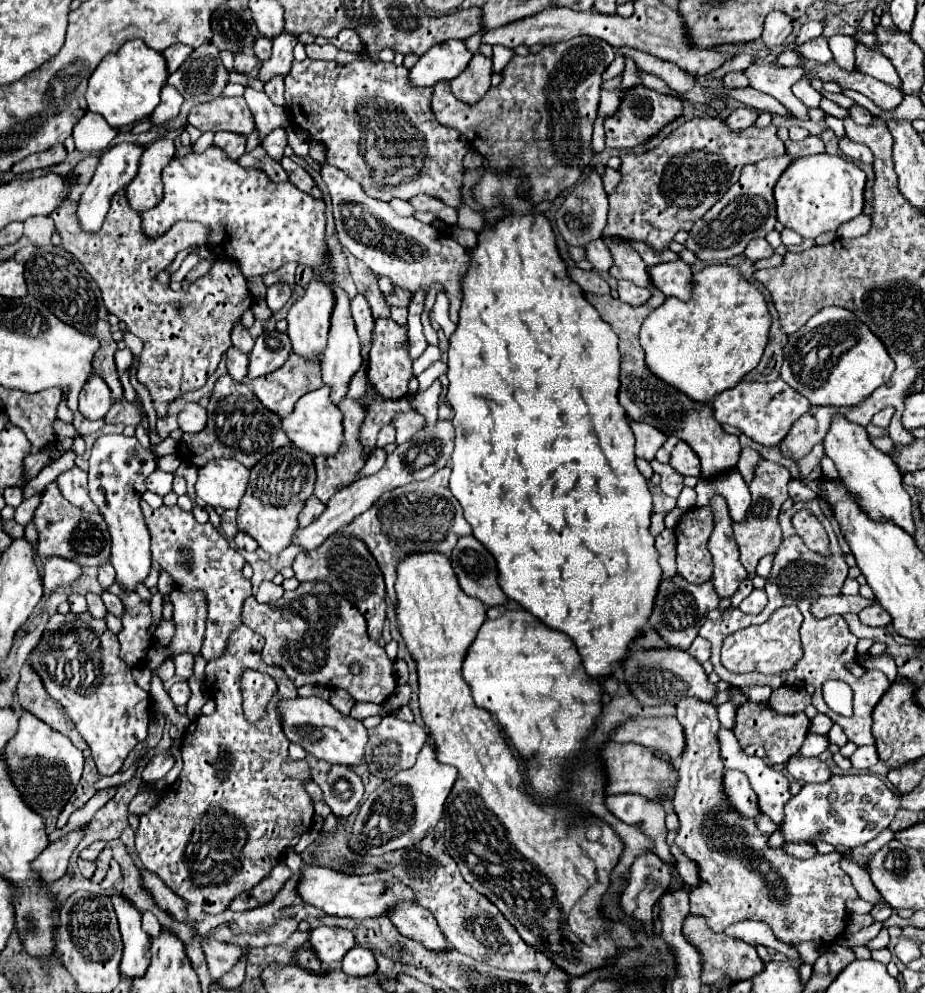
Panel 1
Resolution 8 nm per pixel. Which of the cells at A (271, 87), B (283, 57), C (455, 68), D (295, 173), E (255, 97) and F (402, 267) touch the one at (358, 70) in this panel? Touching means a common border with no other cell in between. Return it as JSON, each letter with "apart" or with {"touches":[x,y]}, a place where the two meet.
{"A":{"touches":[284,91]},"B":{"touches":[290,67]},"C":{"touches":[416,85]},"D":"apart","E":{"touches":[288,113]},"F":{"touches":[357,182]}}

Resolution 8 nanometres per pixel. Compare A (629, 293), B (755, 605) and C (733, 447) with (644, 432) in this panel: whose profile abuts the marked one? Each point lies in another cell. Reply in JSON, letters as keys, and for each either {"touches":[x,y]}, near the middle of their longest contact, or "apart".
{"A":"apart","B":"apart","C":{"touches":[650,424]}}

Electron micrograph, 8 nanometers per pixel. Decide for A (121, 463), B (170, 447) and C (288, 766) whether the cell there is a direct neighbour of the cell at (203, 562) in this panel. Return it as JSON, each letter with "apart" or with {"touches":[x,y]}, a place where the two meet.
{"A":{"touches":[146,527]},"B":"apart","C":{"touches":[225,645]}}

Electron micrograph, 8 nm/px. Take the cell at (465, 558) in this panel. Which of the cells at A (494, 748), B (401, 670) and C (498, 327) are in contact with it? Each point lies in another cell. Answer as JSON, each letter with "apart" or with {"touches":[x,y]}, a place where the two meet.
{"A":{"touches":[461,587]},"B":"apart","C":{"touches":[496,565]}}

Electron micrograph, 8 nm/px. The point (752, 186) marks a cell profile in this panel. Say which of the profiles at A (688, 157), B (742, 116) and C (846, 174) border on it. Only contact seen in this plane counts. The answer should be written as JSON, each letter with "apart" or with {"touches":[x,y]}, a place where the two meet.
{"A":{"touches":[733,185]},"B":"apart","C":{"touches":[775,186]}}

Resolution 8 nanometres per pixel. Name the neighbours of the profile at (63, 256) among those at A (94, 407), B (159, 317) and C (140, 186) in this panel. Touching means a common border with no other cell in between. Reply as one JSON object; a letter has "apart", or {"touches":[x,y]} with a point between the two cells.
{"A":{"touches":[105,383]},"B":{"touches":[89,276]},"C":"apart"}

